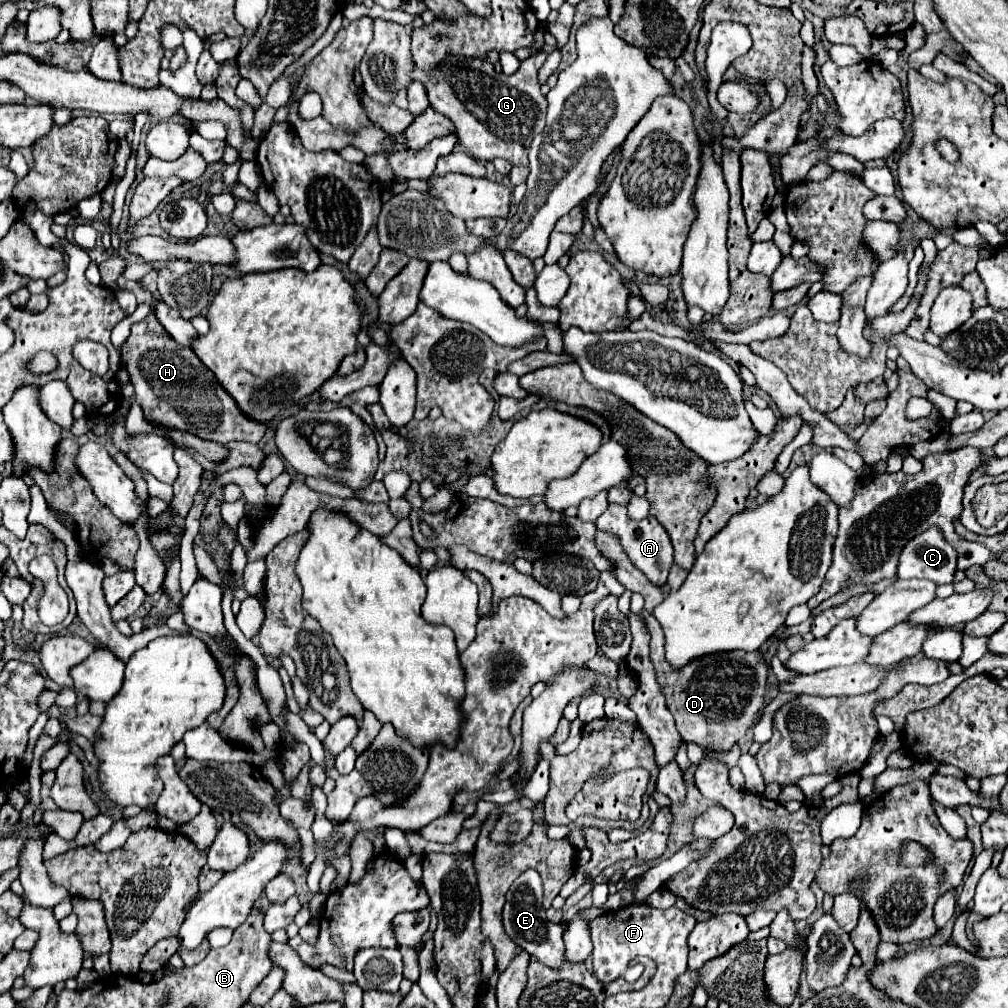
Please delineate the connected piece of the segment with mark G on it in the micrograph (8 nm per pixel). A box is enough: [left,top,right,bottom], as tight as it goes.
[412,51,548,165]

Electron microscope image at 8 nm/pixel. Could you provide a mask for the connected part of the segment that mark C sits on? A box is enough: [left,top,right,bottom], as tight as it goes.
[896,527,956,585]

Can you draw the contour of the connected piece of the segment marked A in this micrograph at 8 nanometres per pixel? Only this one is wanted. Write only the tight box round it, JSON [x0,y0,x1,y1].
[596,505,674,587]

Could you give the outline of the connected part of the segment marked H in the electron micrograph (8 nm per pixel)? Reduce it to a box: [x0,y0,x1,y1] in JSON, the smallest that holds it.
[122,313,266,445]

